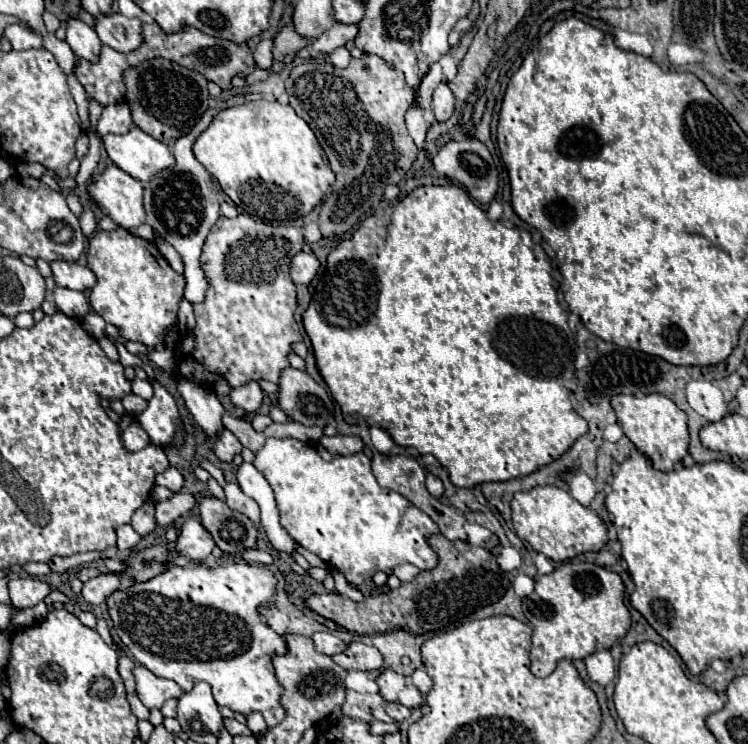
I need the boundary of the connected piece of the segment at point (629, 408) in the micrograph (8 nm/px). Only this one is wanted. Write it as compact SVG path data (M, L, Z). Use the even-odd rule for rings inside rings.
M618 394L612 398L612 408L616 412L618 424L622 426L624 434L630 438L630 442L652 458L654 466L662 472L670 472L676 462L680 462L688 454L688 416L666 396L662 394L650 394L644 398Z

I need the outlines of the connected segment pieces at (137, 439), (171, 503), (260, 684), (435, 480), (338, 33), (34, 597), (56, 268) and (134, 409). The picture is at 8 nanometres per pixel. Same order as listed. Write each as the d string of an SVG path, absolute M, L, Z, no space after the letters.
M132 422L124 434L122 434L122 440L124 440L124 446L130 450L130 452L136 452L136 450L142 450L146 448L150 442L148 442L148 434L144 434L144 430L140 430L140 426L136 426L136 422Z
M174 492L168 500L156 504L156 522L158 526L174 524L182 514L190 512L196 504L196 498L186 492Z
M246 562L218 564L214 568L204 568L200 564L186 568L174 566L148 582L132 584L122 592L116 590L108 598L108 612L122 644L132 652L136 662L152 674L174 680L182 692L192 690L198 682L208 682L218 706L228 706L244 716L260 712L272 728L286 718L286 710L280 706L284 686L280 686L272 670L272 658L286 654L286 642L266 622L262 622L260 608L274 606L276 584L278 580L268 568Z
M428 474L428 476L426 476L426 488L428 488L428 492L430 492L434 498L440 498L440 496L444 494L444 486L442 486L440 478L434 476L434 474Z
M336 22L332 28L328 28L322 36L318 36L318 38L314 40L312 48L314 48L316 52L326 52L326 54L330 54L330 52L334 52L336 48L344 46L346 42L354 40L358 32L360 32L360 30L358 30L356 24L348 26L348 24Z
M10 578L8 590L12 604L20 610L36 606L50 594L50 586L36 578Z
M52 262L50 264L52 272L54 272L54 280L58 286L62 288L70 288L70 290L90 290L96 284L96 276L88 266L82 266L78 262Z
M130 393L129 395L125 396L121 401L125 411L133 413L136 416L140 415L148 405L147 401L134 393Z

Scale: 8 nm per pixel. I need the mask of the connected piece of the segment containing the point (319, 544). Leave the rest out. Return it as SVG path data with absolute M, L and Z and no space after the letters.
M268 438L266 444L256 452L256 468L266 476L276 494L280 524L284 526L284 530L302 548L320 556L332 568L340 570L350 584L360 586L368 582L376 572L386 572L390 576L394 566L398 564L414 564L418 570L436 568L436 552L428 546L428 538L440 532L436 522L428 514L412 506L412 502L408 502L398 492L382 488L376 482L368 456L364 452L334 456L330 462L326 462L308 442L300 442L296 438Z

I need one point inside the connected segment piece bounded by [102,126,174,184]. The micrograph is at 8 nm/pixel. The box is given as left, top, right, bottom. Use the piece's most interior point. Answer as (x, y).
(138, 154)

